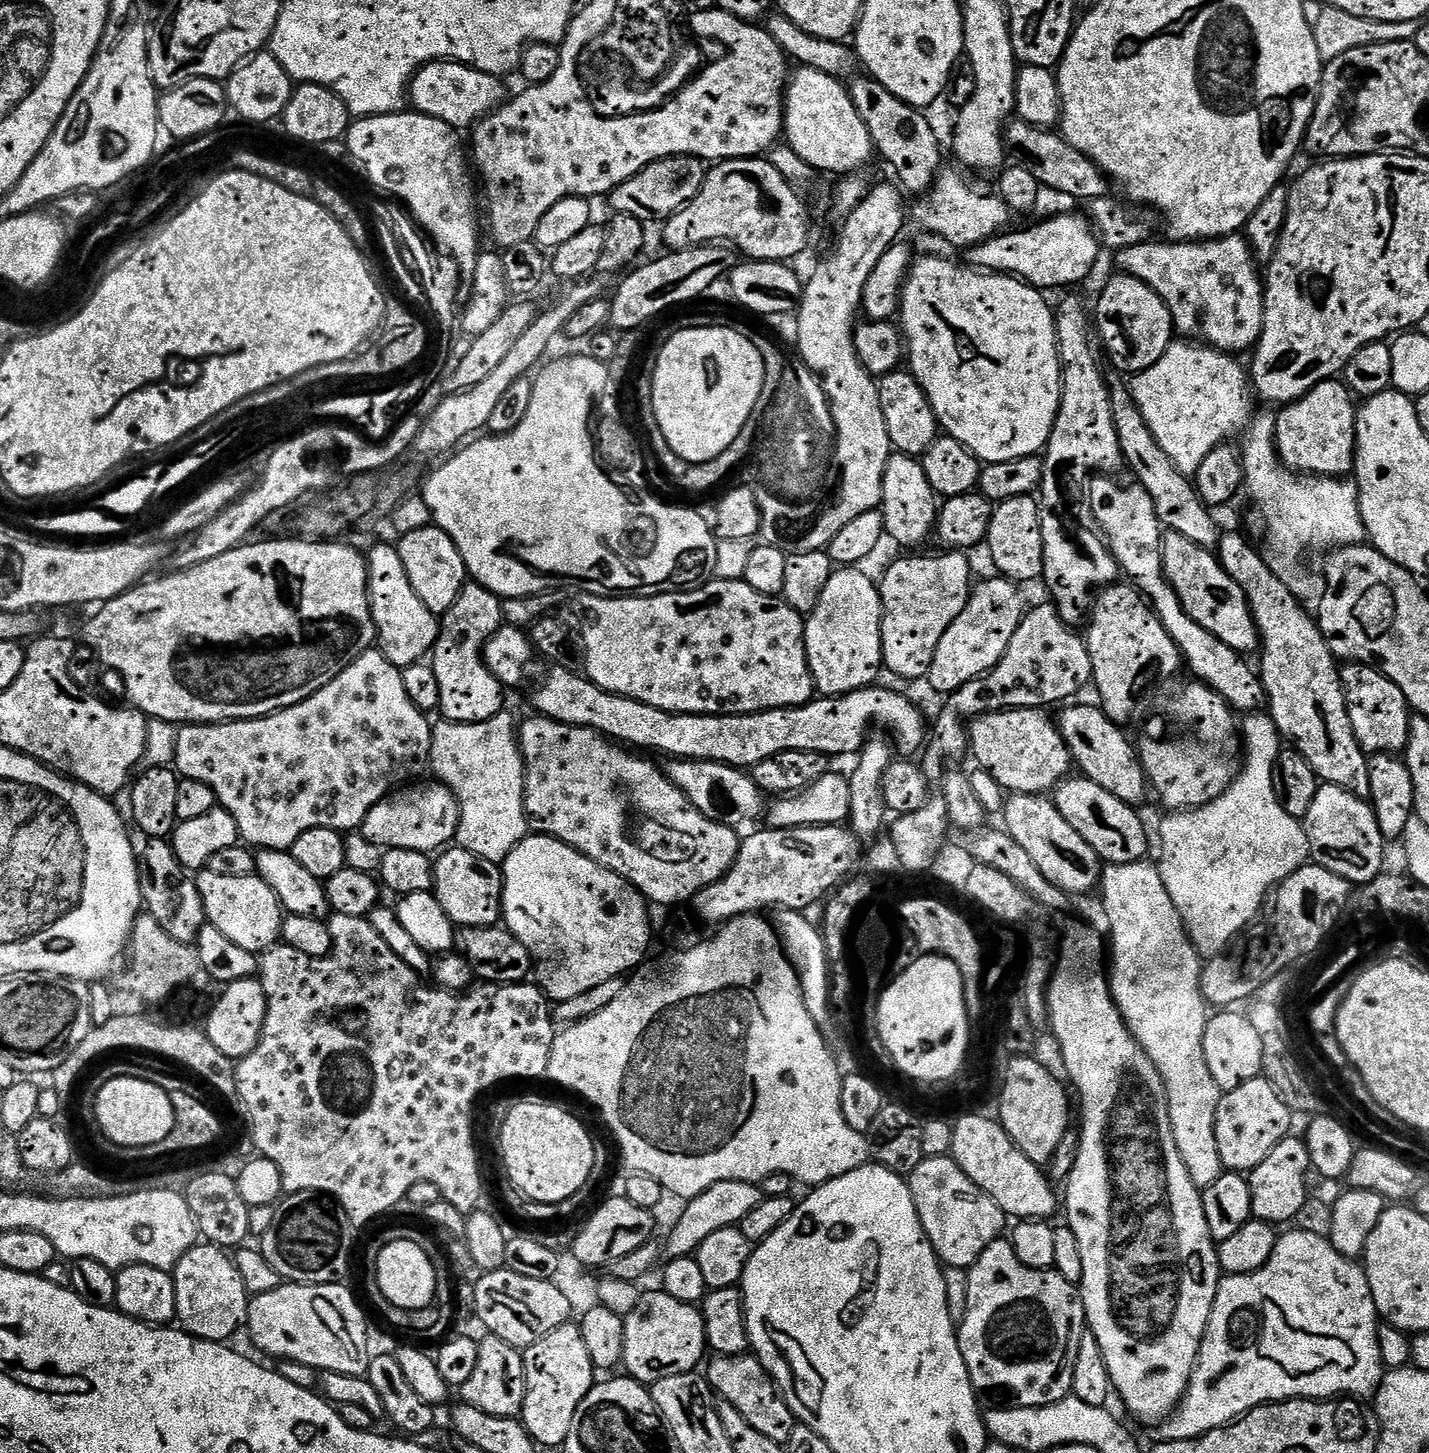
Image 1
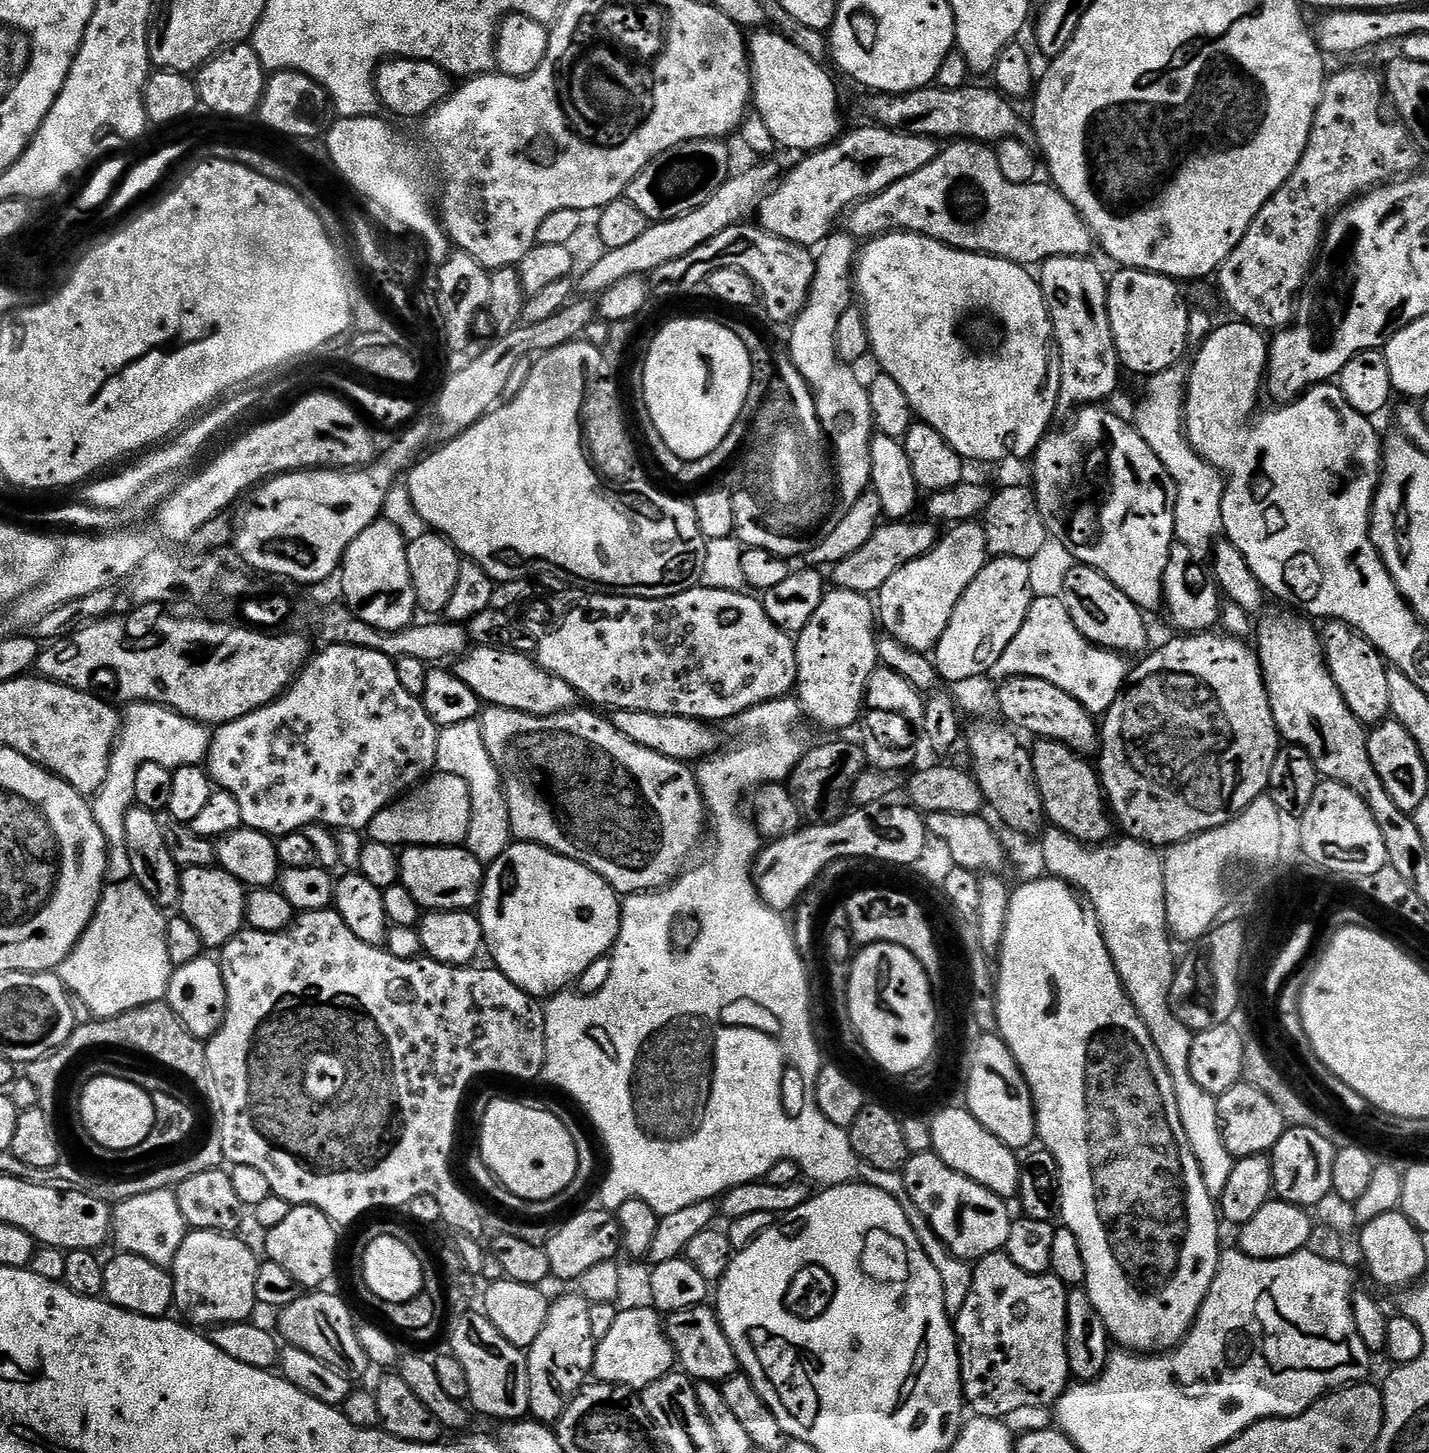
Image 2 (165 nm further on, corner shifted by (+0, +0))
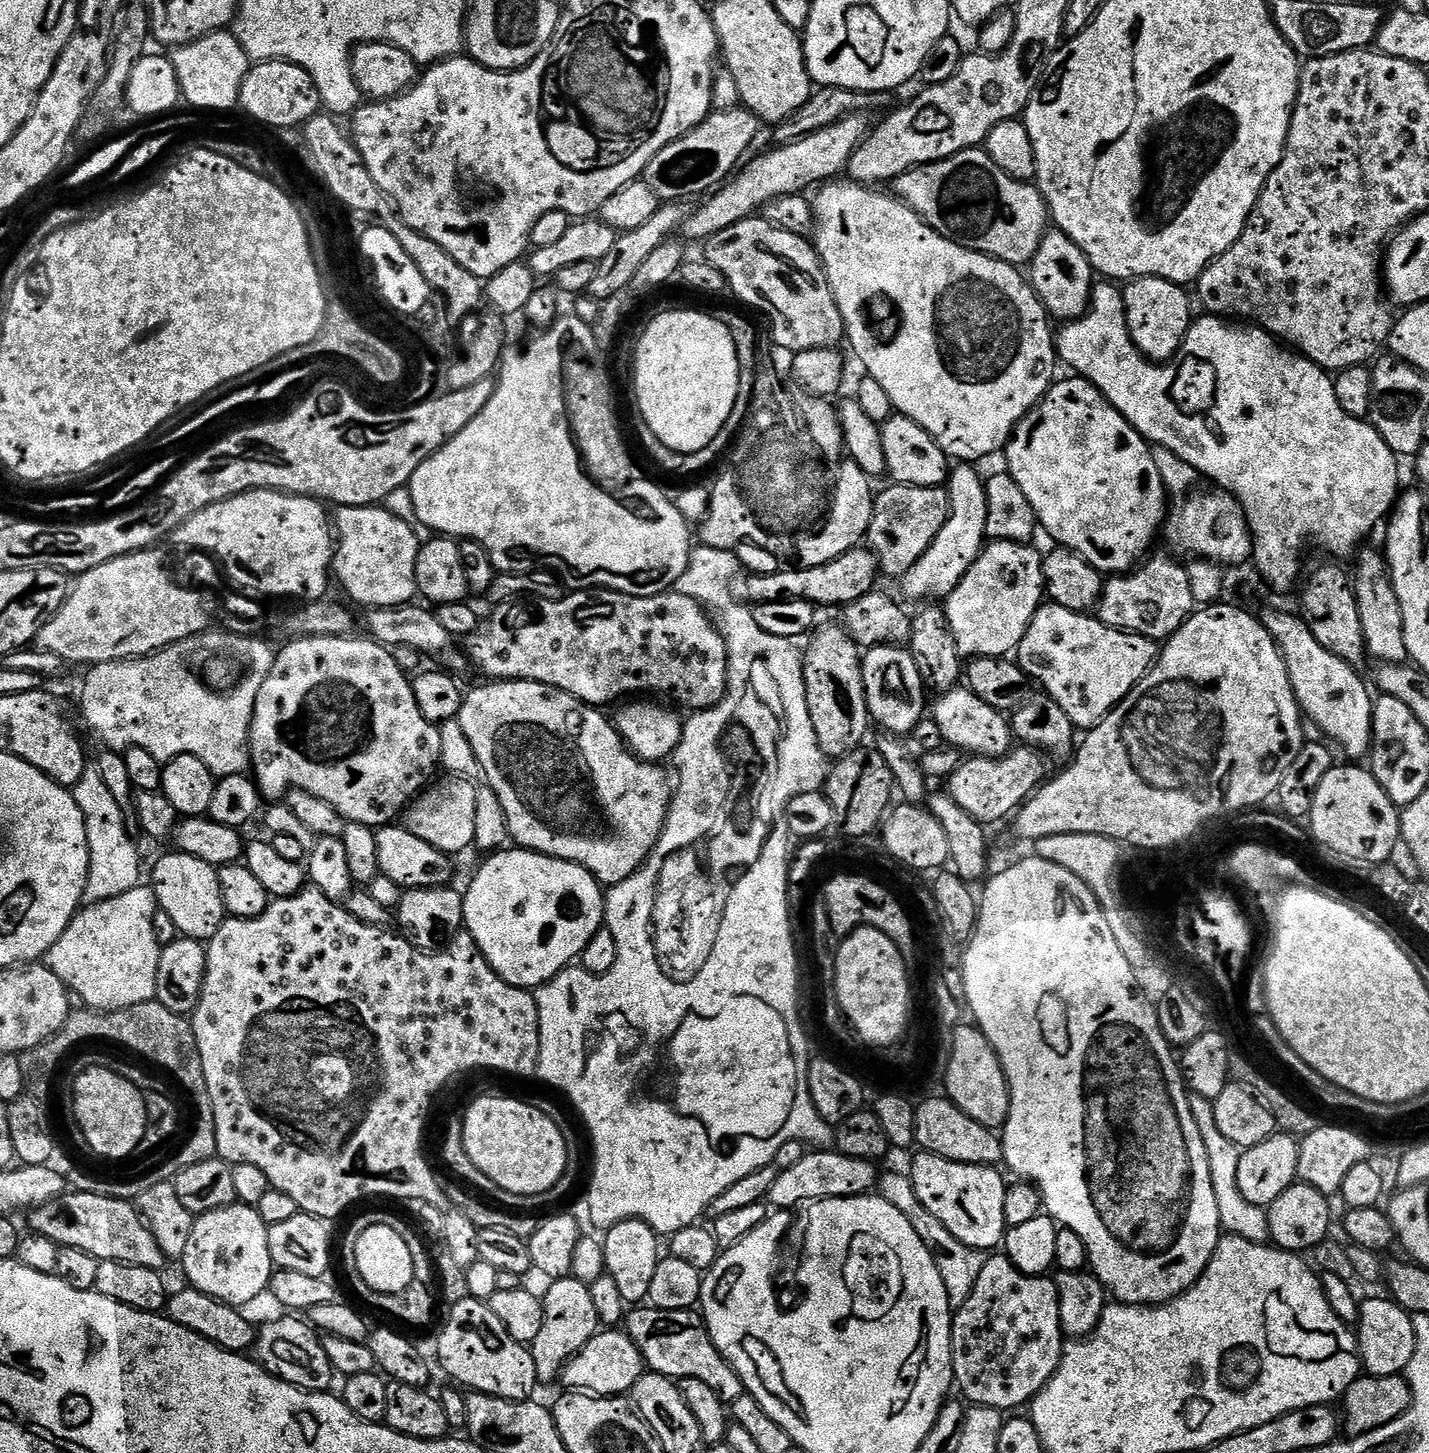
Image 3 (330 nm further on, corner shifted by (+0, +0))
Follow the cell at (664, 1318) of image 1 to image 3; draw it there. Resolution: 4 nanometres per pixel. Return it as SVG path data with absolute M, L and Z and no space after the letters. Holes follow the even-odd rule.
M600 1330L565 1366L562 1373L562 1384L565 1384L565 1389L574 1392L620 1398L631 1393L634 1382L638 1382L638 1378L643 1376L645 1371L646 1365L642 1354L627 1331Z

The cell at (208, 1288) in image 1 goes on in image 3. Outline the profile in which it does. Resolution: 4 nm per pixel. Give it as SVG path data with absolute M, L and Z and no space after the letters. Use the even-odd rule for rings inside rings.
M235 1203L196 1217L190 1243L182 1258L184 1276L191 1287L232 1308L243 1309L268 1291L274 1265L270 1258L268 1224L251 1204Z

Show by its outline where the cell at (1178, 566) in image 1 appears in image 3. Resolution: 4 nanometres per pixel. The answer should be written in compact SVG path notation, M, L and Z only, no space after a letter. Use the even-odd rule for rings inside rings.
M1155 556L1141 563L1131 574L1113 575L1105 583L1104 593L1100 595L1098 618L1111 628L1164 642L1187 622L1198 605L1190 590L1187 567L1176 560Z

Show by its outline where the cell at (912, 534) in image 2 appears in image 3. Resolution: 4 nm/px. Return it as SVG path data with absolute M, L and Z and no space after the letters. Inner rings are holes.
M861 546L834 558L834 562L826 562L826 566L813 568L793 566L789 572L781 570L766 576L749 575L748 581L744 584L743 599L753 605L783 600L809 600L811 604L817 606L823 604L843 606L873 591L877 587L876 576L878 577L876 557L867 547Z

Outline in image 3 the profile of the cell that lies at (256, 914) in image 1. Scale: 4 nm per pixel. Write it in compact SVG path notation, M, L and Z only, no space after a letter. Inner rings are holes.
M172 850L152 868L150 887L157 898L159 911L170 916L177 933L185 940L207 942L218 934L218 926L226 919L222 902L222 886L220 873L210 862L202 862L202 858L194 858L179 850Z

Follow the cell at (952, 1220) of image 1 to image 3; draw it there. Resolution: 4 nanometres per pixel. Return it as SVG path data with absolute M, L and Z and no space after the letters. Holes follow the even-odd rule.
M923 1150L917 1153L910 1175L918 1202L922 1202L922 1206L926 1206L958 1242L981 1250L999 1249L1008 1228L1005 1201L1009 1185L1000 1177L1001 1169L987 1164L954 1162Z

